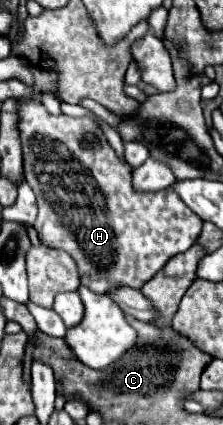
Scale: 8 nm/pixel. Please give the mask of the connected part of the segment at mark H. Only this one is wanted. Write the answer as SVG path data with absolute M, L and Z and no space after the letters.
M33 97L19 101L17 115L23 149L23 175L37 195L39 205L39 215L33 227L37 229L43 245L63 249L75 259L81 283L93 293L107 295L111 287L119 285L139 289L159 269L163 269L171 257L185 253L197 241L203 221L187 205L183 205L181 197L171 187L156 192L135 191L131 165L111 149L103 129L91 117L51 115L43 103Z

